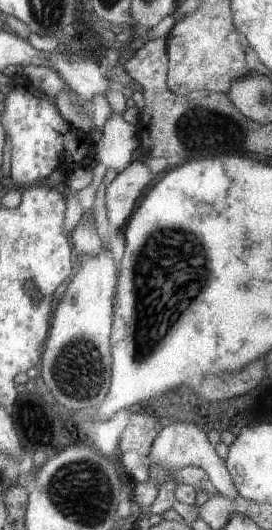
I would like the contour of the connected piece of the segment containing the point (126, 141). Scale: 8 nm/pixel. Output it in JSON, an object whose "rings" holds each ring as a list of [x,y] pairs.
{"rings":[[[111,112],[100,133],[101,138],[95,144],[97,162],[117,174],[132,161],[132,155],[139,147],[135,126],[126,123],[121,115]]]}

